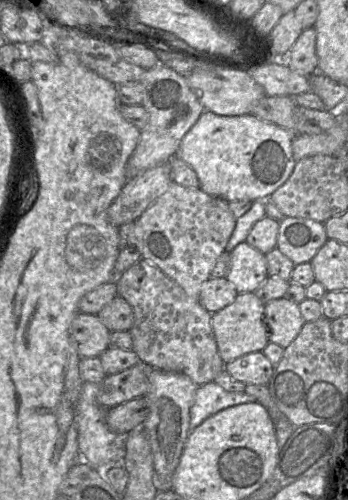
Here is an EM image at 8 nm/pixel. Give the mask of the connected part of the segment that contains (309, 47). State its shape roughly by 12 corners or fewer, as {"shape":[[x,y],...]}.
{"shape":[[316,30],[302,31],[285,61],[310,77],[318,71]]}

